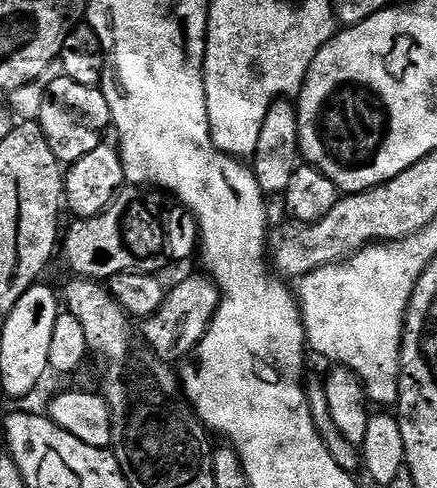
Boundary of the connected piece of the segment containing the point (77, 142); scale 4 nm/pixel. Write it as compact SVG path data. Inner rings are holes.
M62 76L46 83L47 99L41 104L39 126L43 129L45 140L49 140L49 148L53 148L53 156L61 164L70 164L81 160L88 152L93 152L97 144L105 140L103 134L111 126L109 104L105 100L99 86L77 84L77 80L69 80Z

